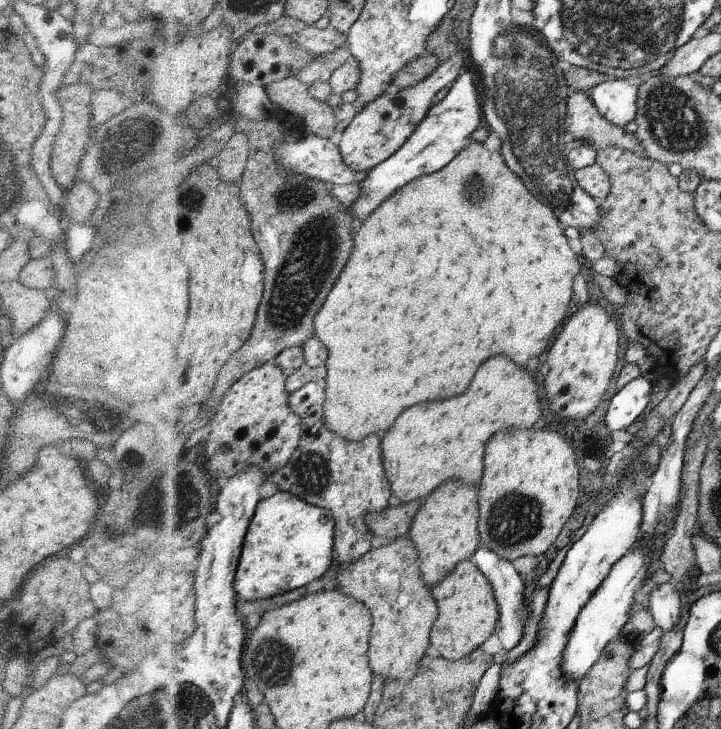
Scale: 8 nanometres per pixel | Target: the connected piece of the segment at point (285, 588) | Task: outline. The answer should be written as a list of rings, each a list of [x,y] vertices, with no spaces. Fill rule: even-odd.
[[[280,490],[273,497],[264,499],[253,518],[253,525],[245,540],[241,565],[235,587],[238,597],[244,602],[271,599],[312,584],[322,578],[334,564],[337,536],[337,518],[331,510],[309,503],[292,493]]]

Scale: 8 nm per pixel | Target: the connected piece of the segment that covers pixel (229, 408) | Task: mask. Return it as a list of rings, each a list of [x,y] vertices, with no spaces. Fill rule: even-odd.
[[[266,363],[229,390],[208,429],[206,468],[211,476],[227,481],[257,467],[264,469],[272,482],[273,476],[289,464],[301,448],[305,428],[302,415],[291,405],[294,393],[289,391],[289,377],[280,365]]]

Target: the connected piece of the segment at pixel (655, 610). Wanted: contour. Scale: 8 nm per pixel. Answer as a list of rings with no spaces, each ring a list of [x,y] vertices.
[[[673,581],[664,583],[654,590],[650,596],[649,613],[654,619],[655,626],[660,626],[663,633],[675,629],[681,622],[681,596],[674,588]]]

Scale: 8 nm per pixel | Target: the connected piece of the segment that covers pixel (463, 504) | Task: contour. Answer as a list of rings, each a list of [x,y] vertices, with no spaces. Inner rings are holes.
[[[445,482],[424,498],[424,504],[414,517],[410,538],[418,549],[421,558],[422,578],[426,586],[432,590],[457,568],[460,561],[469,559],[480,547],[478,509],[480,494],[462,482]]]

